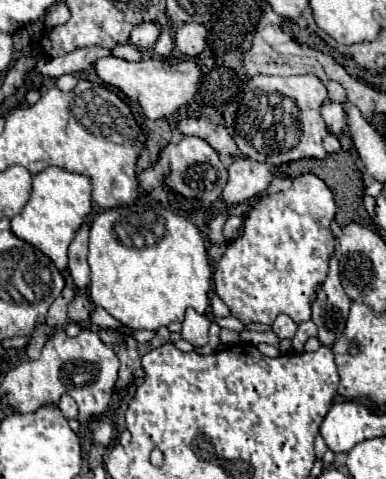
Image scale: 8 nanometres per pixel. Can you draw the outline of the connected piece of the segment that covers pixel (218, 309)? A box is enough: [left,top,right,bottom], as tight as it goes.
[211,295,231,317]

